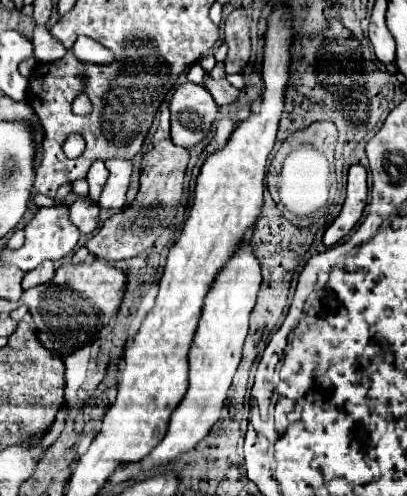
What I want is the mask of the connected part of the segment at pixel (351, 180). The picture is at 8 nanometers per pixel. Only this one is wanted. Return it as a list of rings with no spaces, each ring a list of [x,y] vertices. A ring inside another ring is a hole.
[[[360,164],[350,166],[346,190],[348,190],[348,196],[342,206],[342,212],[324,234],[324,244],[328,248],[338,244],[362,218],[364,206],[368,202],[368,182],[366,182],[366,168],[364,166],[360,166]]]

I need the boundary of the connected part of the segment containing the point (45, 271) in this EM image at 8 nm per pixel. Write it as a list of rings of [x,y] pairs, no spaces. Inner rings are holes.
[[[50,260],[42,262],[38,268],[26,272],[26,276],[24,276],[24,280],[22,280],[22,288],[28,290],[28,288],[32,288],[32,286],[50,282],[50,280],[54,278],[54,270],[56,270],[56,268],[54,268],[54,262],[50,262]]]

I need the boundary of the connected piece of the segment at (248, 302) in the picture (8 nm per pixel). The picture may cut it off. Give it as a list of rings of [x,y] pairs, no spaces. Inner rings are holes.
[[[246,234],[232,254],[230,262],[218,272],[212,288],[208,290],[202,306],[202,316],[190,346],[188,366],[190,366],[190,386],[178,408],[172,412],[172,420],[164,440],[138,464],[126,464],[122,468],[134,468],[136,472],[152,472],[160,464],[168,464],[176,456],[192,450],[218,422],[224,408],[226,392],[232,384],[234,372],[240,364],[242,344],[248,334],[248,318],[256,304],[258,288],[262,284],[260,262],[252,250],[252,234]],[[142,466],[142,470],[138,470]]]

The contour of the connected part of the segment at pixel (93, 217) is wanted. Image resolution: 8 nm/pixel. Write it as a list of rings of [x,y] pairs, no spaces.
[[[78,198],[70,206],[70,220],[82,234],[90,234],[100,226],[100,208],[90,198]]]

